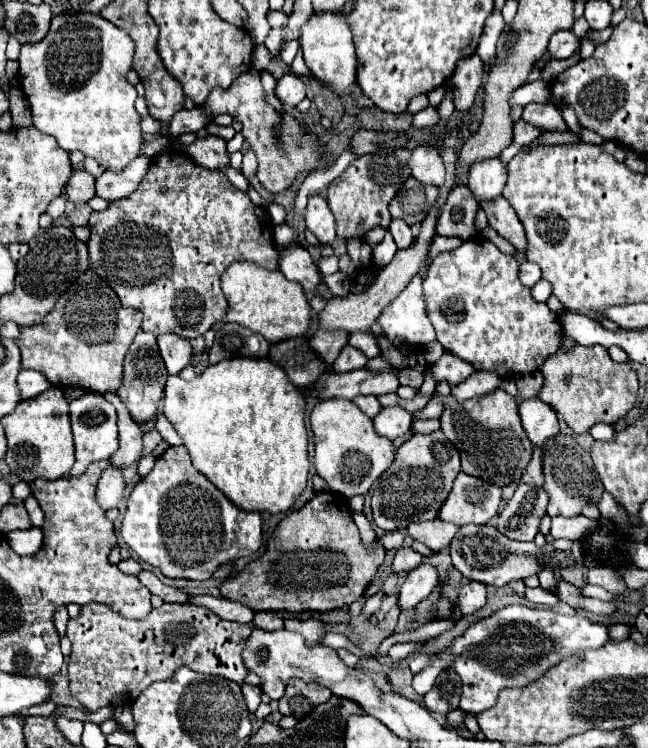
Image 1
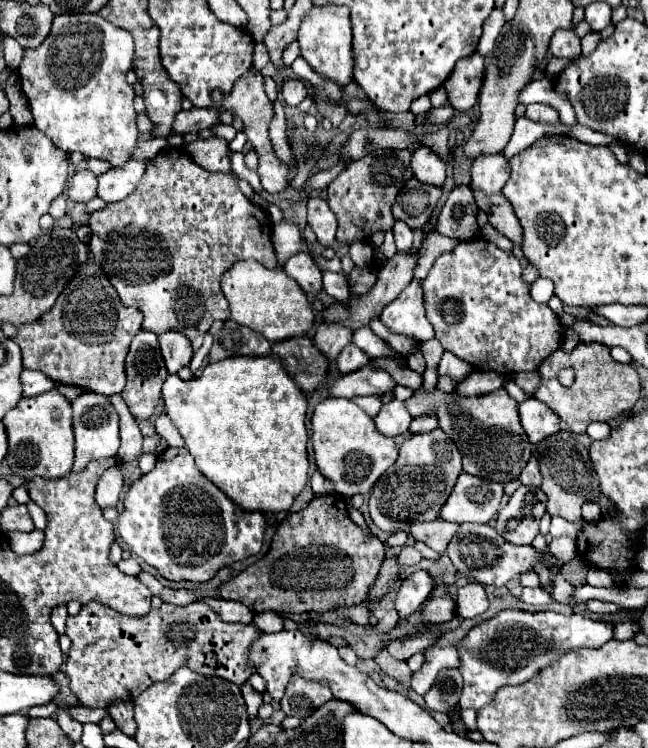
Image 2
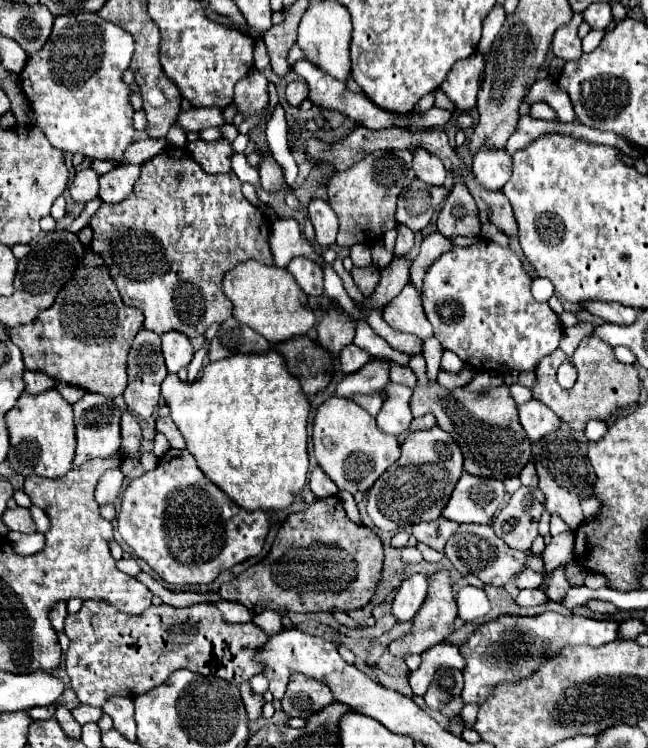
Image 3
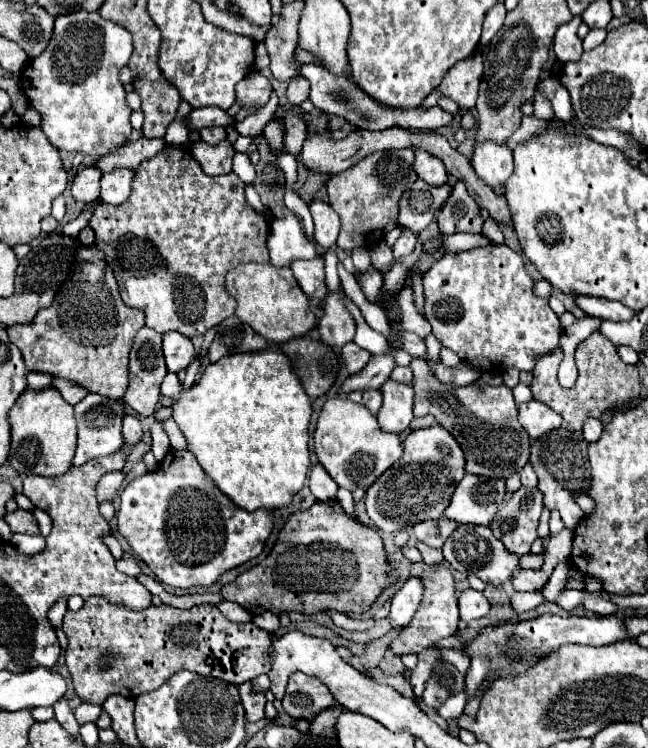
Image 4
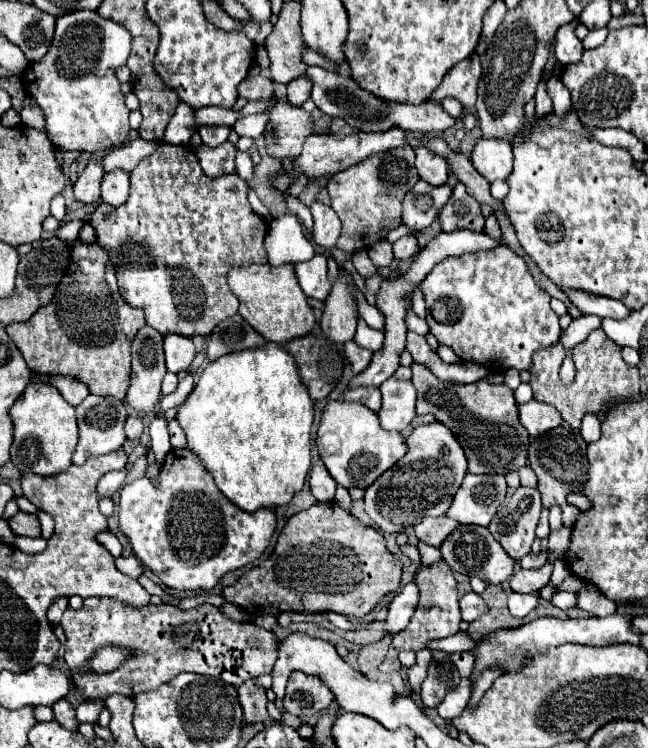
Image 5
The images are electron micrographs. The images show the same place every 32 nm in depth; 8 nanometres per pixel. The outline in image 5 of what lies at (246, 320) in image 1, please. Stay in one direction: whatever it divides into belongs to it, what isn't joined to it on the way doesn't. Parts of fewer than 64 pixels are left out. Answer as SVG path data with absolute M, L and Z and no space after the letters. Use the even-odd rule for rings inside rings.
M248 264L240 268L232 268L228 272L228 286L232 294L240 300L238 314L252 328L256 328L256 332L262 334L268 342L286 344L292 338L306 336L316 322L308 298L304 296L294 276L292 264L284 264L278 268L270 264Z

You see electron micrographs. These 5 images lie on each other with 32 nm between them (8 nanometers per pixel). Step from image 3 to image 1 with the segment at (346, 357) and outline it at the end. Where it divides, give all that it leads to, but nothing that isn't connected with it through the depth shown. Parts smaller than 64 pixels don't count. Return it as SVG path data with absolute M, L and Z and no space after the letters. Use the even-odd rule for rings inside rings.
M344 346L332 368L334 368L334 372L340 374L340 372L350 372L350 370L364 368L366 362L368 362L368 358L364 356L364 352L360 352L354 346Z

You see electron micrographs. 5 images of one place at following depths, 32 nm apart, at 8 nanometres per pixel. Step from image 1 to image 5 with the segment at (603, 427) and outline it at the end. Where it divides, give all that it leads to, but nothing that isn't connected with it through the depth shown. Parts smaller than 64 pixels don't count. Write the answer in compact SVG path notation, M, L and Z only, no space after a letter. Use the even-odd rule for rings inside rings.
M584 416L582 420L582 428L580 434L586 442L596 442L600 438L600 418L598 416Z

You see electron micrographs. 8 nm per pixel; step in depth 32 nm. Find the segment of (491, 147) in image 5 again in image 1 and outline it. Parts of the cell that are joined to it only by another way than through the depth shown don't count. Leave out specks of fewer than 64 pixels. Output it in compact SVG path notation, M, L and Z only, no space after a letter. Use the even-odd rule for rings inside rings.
M500 158L484 160L470 168L468 174L468 188L478 204L494 202L502 196L502 190L506 186L506 166L500 162Z

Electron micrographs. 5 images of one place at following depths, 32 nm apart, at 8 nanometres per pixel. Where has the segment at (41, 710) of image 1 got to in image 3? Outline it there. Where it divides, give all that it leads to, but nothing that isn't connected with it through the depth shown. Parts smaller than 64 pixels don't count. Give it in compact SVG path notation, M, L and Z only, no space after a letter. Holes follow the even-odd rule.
M50 704L50 706L44 706L44 708L30 708L28 714L34 718L34 720L48 720L48 718L54 718L54 712L56 712L56 706Z

